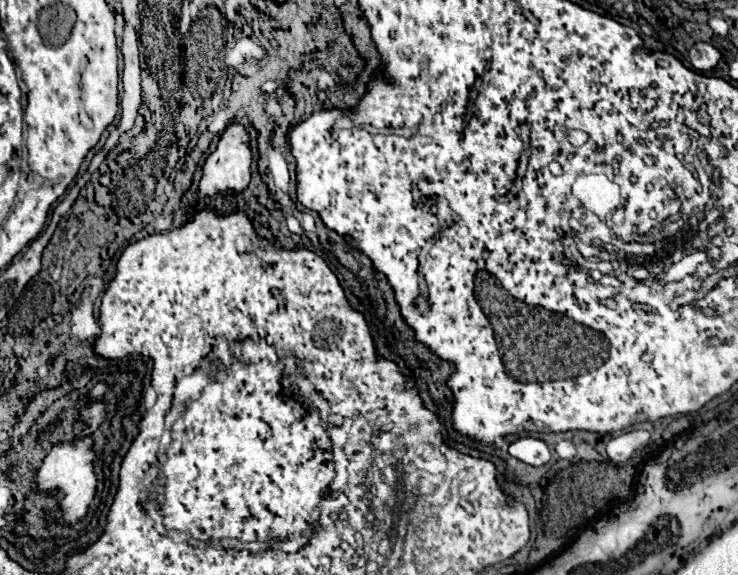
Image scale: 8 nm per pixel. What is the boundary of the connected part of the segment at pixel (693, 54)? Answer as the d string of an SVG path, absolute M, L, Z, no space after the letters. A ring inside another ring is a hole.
M698 42L690 48L690 64L700 72L710 72L712 68L716 68L722 56L722 50L706 42Z

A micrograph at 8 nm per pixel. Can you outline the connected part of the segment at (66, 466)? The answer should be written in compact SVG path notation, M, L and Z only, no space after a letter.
M92 402L90 406L82 408L82 416L88 424L84 436L80 440L74 440L74 442L68 442L68 444L58 444L50 450L50 454L44 458L38 474L36 474L36 480L38 480L38 486L40 486L40 480L42 480L42 488L60 488L64 490L64 498L62 498L62 506L64 510L60 512L60 520L70 524L70 522L76 522L78 518L82 518L86 512L88 512L88 506L94 498L94 490L96 490L96 476L94 476L94 470L92 470L92 460L94 460L94 452L92 452L92 438L90 434L100 426L102 418L104 418L104 404L102 402Z

